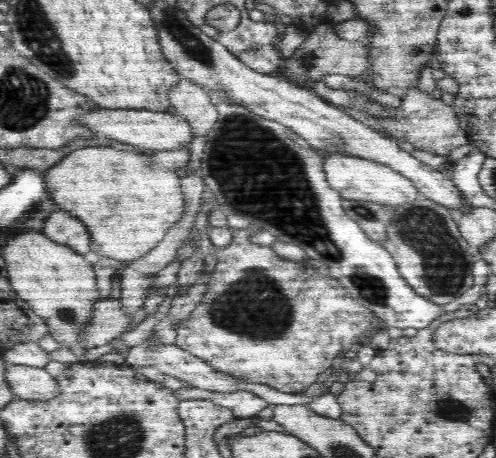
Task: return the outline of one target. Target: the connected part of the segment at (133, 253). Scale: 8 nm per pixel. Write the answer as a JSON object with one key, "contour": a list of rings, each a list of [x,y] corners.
{"contour":[[[86,146],[44,170],[45,187],[61,211],[80,220],[99,256],[129,264],[148,256],[180,222],[186,201],[177,171],[189,159],[187,149],[144,155]]]}

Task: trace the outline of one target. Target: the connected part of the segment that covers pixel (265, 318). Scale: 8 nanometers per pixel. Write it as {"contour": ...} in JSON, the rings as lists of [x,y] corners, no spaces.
{"contour":[[[231,228],[231,232],[233,232],[232,242],[230,242],[228,246],[217,250],[218,262],[216,262],[216,267],[211,272],[212,282],[206,285],[204,298],[200,300],[198,306],[196,306],[196,310],[190,314],[190,318],[188,318],[186,322],[176,324],[175,332],[178,332],[178,348],[189,352],[192,356],[197,356],[200,360],[204,360],[204,362],[209,364],[214,370],[222,374],[227,374],[228,376],[233,376],[233,378],[237,378],[237,380],[247,380],[248,382],[265,384],[280,392],[303,392],[312,383],[315,383],[332,370],[332,362],[338,352],[342,350],[342,342],[352,342],[352,344],[356,344],[358,338],[360,338],[362,334],[365,334],[364,330],[371,330],[370,322],[372,322],[373,312],[356,302],[356,300],[348,294],[348,291],[340,286],[340,282],[338,282],[336,278],[332,278],[332,276],[322,276],[320,272],[316,272],[316,270],[310,268],[310,266],[304,266],[304,264],[300,266],[298,262],[284,260],[284,258],[276,255],[276,252],[272,250],[271,246],[252,243],[249,238],[254,231],[254,228],[245,230]]]}

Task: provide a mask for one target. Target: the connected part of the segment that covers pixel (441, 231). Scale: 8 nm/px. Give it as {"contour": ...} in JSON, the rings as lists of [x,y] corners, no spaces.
{"contour":[[[422,197],[412,204],[397,206],[382,247],[392,256],[408,286],[434,304],[448,304],[474,284],[472,266],[480,259],[478,249],[462,237],[452,211],[434,200]]]}

